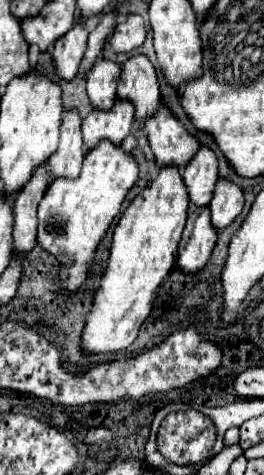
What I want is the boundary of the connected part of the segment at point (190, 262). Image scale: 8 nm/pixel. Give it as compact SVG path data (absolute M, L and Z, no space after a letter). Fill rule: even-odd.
M208 206L194 208L188 216L188 222L180 240L178 266L188 274L204 268L216 240L218 240L218 230L212 226L210 208Z

